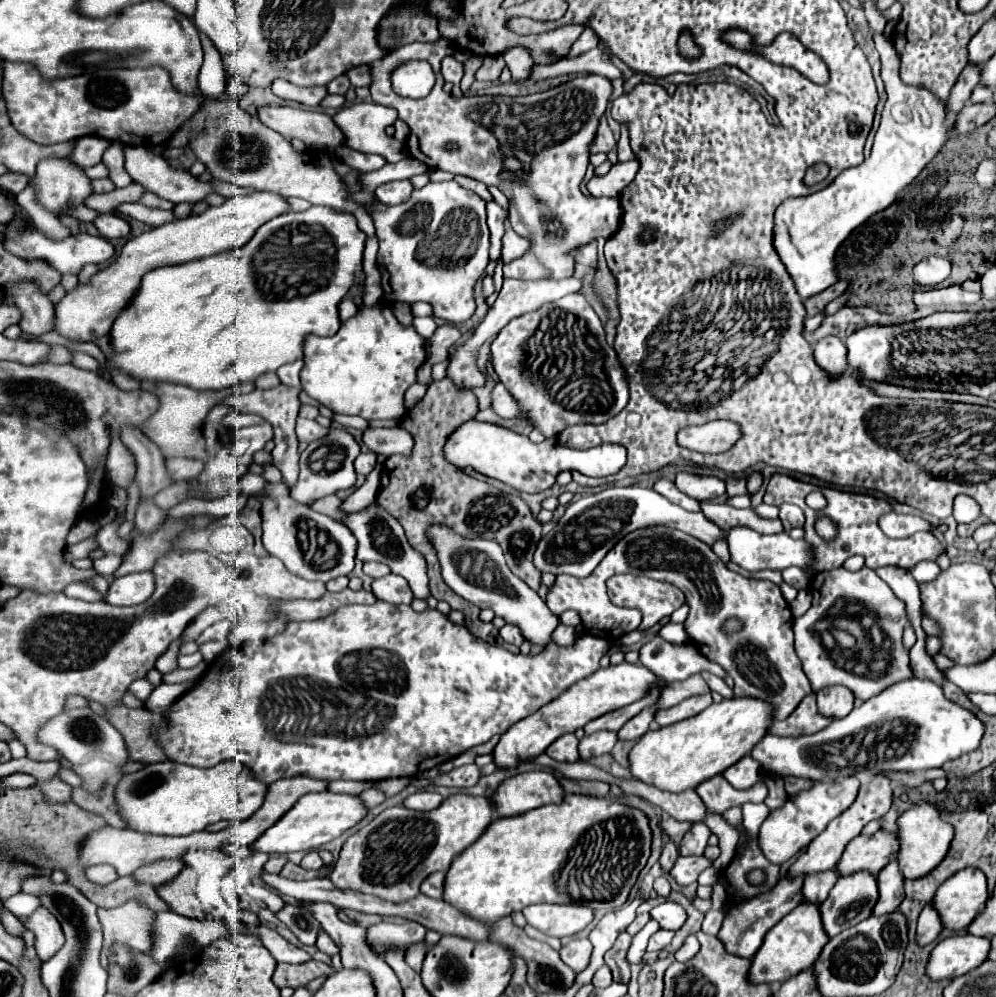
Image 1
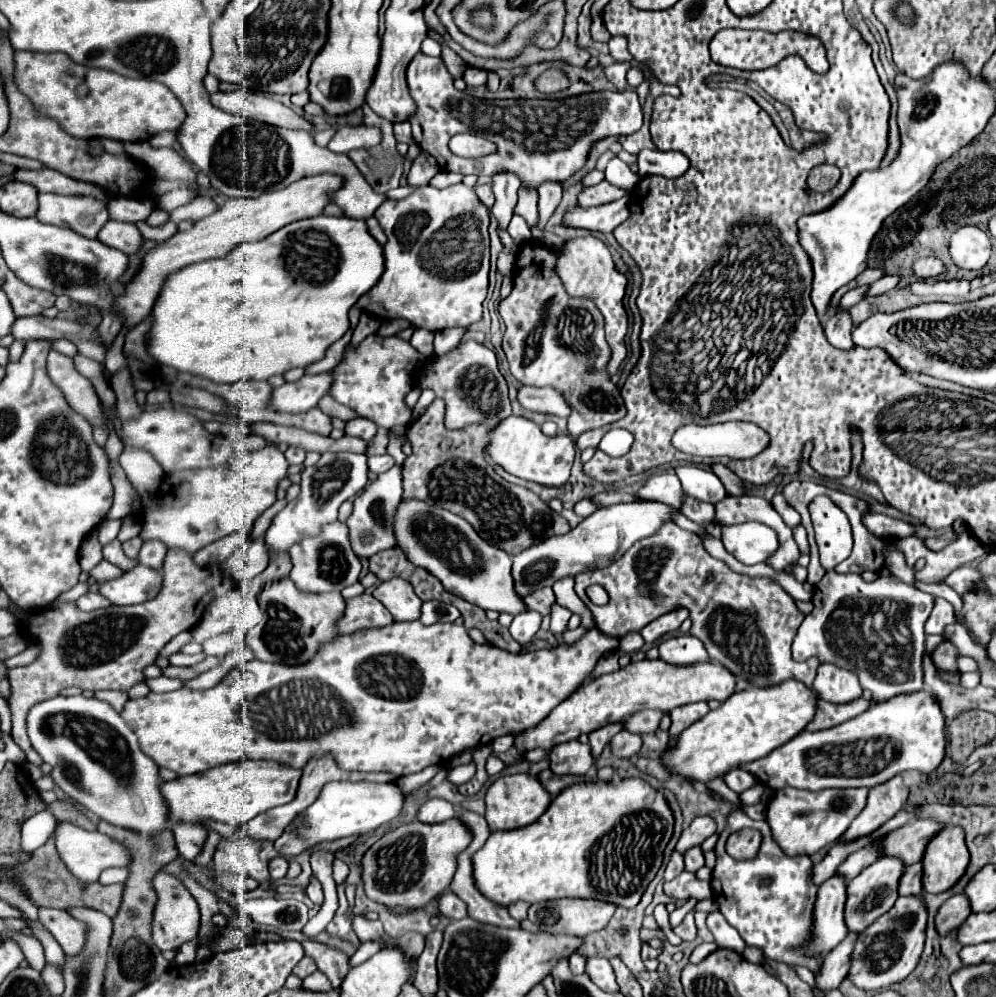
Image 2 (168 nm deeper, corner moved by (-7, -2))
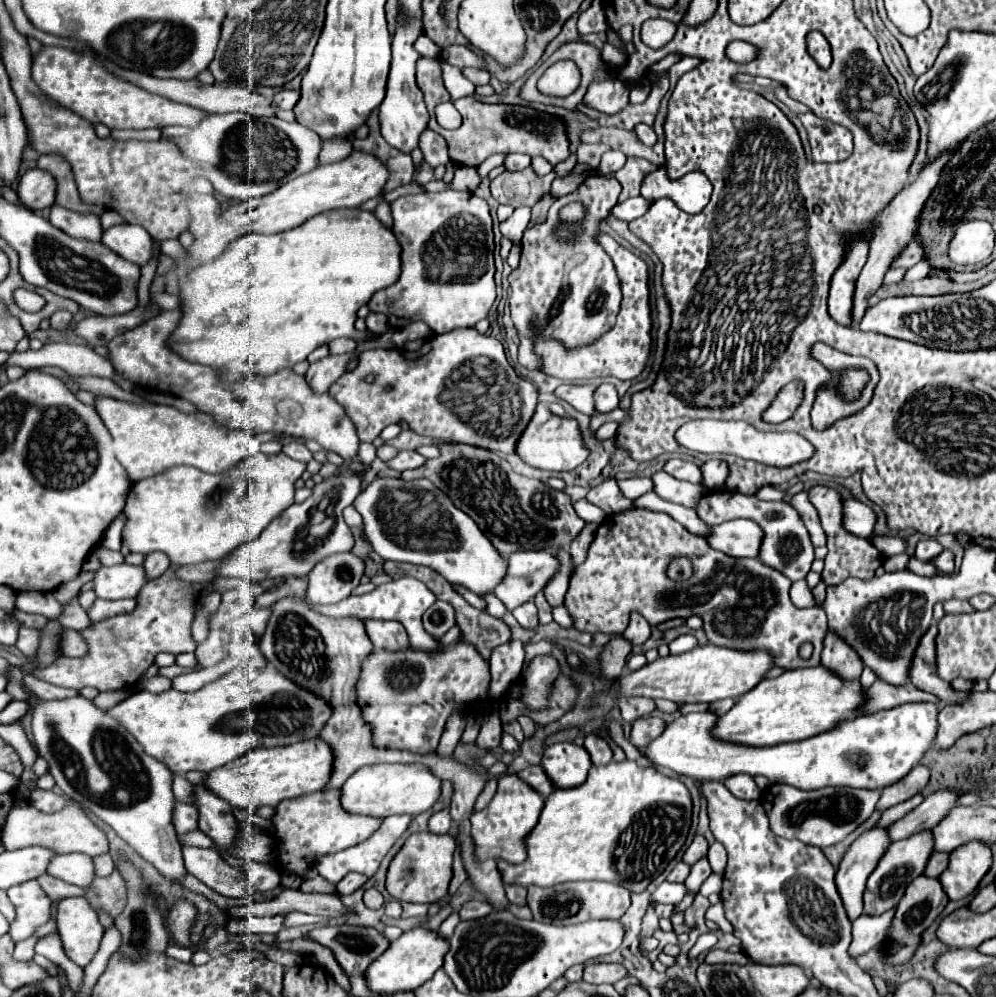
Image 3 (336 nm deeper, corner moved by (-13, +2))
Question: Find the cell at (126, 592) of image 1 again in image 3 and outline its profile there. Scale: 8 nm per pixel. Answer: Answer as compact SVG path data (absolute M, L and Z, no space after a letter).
M115 565L115 567L99 567L93 577L93 591L99 599L125 599L137 597L139 589L147 583L143 567L135 565Z

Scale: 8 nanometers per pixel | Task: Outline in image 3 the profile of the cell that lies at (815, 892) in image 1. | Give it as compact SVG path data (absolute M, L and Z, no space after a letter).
M939 789L935 793L931 793L917 809L913 809L911 813L907 813L905 817L901 817L899 821L895 821L889 829L889 837L891 841L899 841L899 839L907 839L923 829L933 829L943 817L949 815L949 811L953 807L957 807L959 801L959 791L955 789Z

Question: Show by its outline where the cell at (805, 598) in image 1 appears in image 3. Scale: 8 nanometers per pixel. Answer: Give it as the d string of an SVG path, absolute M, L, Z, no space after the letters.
M797 581L791 585L791 599L795 601L795 605L799 609L807 609L807 607L815 607L815 599L811 595L811 589L807 587L807 581Z

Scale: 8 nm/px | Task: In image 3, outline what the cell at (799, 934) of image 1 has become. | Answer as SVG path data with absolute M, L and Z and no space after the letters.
M871 827L867 831L863 831L853 843L851 847L847 849L839 869L837 869L837 875L835 875L835 883L837 883L837 889L839 889L839 895L843 899L843 905L847 909L847 915L849 919L857 919L861 913L863 913L863 891L865 891L865 883L871 875L871 871L875 871L879 859L883 857L883 853L887 851L887 847L891 845L891 839L887 835L887 827Z

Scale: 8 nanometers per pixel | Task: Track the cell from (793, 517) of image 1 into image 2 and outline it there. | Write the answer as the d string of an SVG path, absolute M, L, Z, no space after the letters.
M801 523L797 527L793 527L793 539L797 541L797 545L799 545L799 549L803 553L809 553L809 547L807 547L807 531L805 531L805 527Z

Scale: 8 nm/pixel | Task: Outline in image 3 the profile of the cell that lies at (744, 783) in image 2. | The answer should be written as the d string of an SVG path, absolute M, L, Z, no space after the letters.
M733 775L733 777L727 777L723 783L725 783L725 787L727 787L737 799L755 801L755 799L759 799L759 795L761 795L761 791L759 791L759 787L755 785L755 781L753 781L751 775Z

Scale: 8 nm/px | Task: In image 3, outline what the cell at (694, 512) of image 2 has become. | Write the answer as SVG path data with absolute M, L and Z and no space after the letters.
M663 471L653 473L651 481L655 481L653 491L661 499L671 501L671 503L681 503L681 505L691 507L691 509L695 509L695 503L705 495L705 489L701 485L679 481L679 479L675 479L675 477L671 477L671 475L663 473Z

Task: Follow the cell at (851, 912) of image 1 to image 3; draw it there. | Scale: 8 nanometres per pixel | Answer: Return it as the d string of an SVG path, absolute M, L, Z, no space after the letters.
M931 829L929 831L919 831L907 839L895 841L887 853L883 855L883 859L879 861L877 869L871 873L869 881L867 881L867 889L865 889L865 913L867 915L881 915L893 907L897 907L897 903L901 901L901 897L905 895L907 885L923 875L923 867L927 865L927 859L933 855L933 839L931 839Z

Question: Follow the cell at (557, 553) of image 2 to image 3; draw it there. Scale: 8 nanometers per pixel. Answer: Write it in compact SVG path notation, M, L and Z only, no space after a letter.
M517 551L507 559L507 575L495 587L495 597L503 601L507 611L531 601L555 575L555 551Z

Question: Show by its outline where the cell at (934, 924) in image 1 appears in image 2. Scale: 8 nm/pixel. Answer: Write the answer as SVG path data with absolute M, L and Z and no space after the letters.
M953 895L947 899L939 911L935 913L935 927L941 931L941 935L949 935L953 929L957 929L971 913L969 901L965 895Z

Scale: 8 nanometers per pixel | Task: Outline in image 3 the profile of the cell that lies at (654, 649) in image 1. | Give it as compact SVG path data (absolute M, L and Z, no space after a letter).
M681 635L681 637L677 637L675 641L669 643L669 649L671 649L671 655L679 655L679 653L685 653L685 651L691 651L695 645L697 645L695 637Z

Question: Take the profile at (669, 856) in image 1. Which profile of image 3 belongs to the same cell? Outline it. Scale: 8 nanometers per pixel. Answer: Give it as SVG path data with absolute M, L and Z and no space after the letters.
M677 863L675 867L673 867L673 871L667 875L667 881L671 881L671 883L683 883L685 879L687 879L687 875L689 875L689 865L687 863Z

